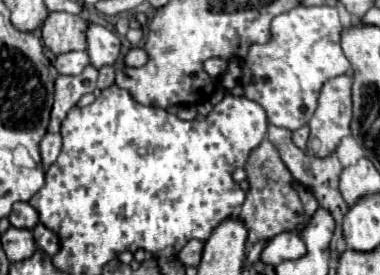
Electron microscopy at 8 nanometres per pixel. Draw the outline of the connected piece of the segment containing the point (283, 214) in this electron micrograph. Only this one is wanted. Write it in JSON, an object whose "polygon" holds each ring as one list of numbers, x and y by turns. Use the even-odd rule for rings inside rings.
{"polygon":[[264,139,260,143,260,147,256,147,250,153,244,169,248,175,250,189,246,191,246,201,242,205,240,219,248,229,248,243,256,243,260,239,270,239,284,231,294,231,304,221,304,209,302,209,302,201,298,197,296,189,292,187,294,179,280,159,276,147,268,139]]}

